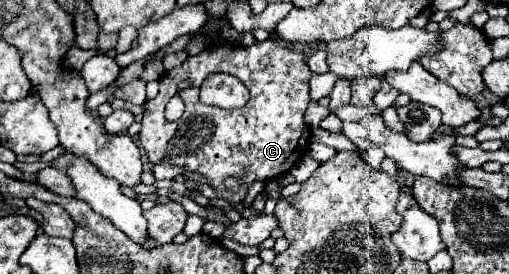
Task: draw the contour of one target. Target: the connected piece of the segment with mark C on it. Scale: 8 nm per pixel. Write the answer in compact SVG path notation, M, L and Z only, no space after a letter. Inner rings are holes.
M272 39L250 47L214 45L200 55L188 57L184 65L168 71L160 79L158 97L146 101L138 139L154 165L170 163L198 173L208 179L218 197L228 203L242 203L254 181L268 181L288 173L308 151L310 127L302 119L310 103L308 79L310 69L302 55L280 47ZM210 73L230 73L240 77L240 81L252 91L248 105L236 111L202 105L198 101L198 89ZM184 79L190 81L190 87L178 89ZM172 95L180 95L186 103L182 117L176 121L168 121L164 115L166 103ZM226 175L242 177L242 189L238 193L224 189L222 181Z

